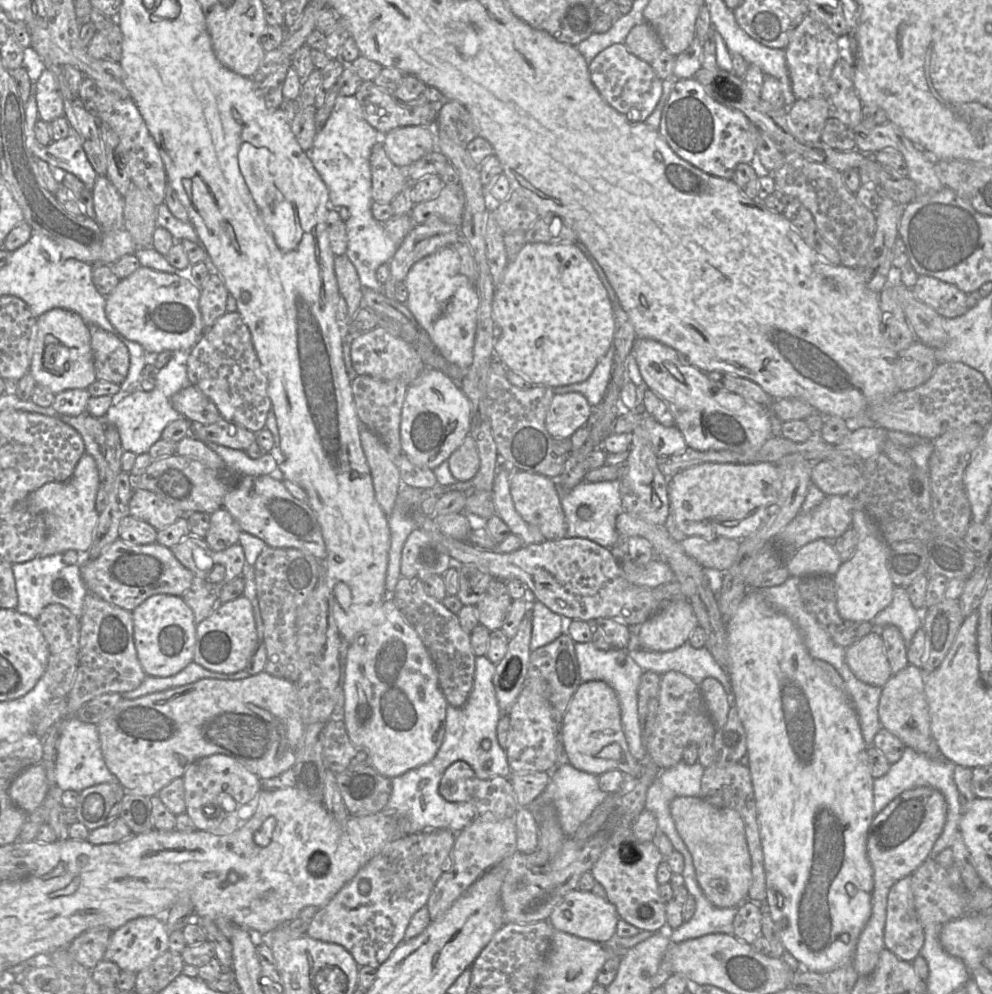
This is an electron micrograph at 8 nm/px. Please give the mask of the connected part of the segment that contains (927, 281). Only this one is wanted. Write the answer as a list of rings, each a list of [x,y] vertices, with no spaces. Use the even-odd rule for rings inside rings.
[[[918,275],[915,285],[910,288],[923,303],[931,306],[942,317],[955,318],[967,312],[967,294],[957,286],[928,275]]]

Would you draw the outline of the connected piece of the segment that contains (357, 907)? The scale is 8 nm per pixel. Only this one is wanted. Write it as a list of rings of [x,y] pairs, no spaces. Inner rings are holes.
[[[428,829],[386,844],[325,906],[317,910],[306,932],[307,936],[339,944],[353,956],[359,967],[371,966],[377,969],[403,941],[411,918],[419,909],[426,906],[436,882],[448,870],[456,834],[448,829]],[[363,881],[370,883],[370,891],[366,894],[359,890]]]

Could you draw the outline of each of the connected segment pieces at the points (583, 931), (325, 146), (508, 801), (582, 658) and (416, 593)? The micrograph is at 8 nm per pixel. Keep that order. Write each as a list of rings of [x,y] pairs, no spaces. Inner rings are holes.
[[[577,888],[565,895],[547,921],[550,922],[555,930],[594,942],[604,943],[616,936],[618,920],[617,909],[608,899],[594,894],[593,891],[581,891]]]
[[[356,95],[338,96],[329,118],[318,131],[312,148],[305,152],[327,186],[333,208],[346,207],[350,212],[350,217],[345,223],[347,232],[347,251],[345,254],[354,265],[361,285],[379,293],[383,292],[383,284],[376,280],[376,270],[380,265],[391,261],[400,245],[390,238],[383,224],[375,220],[371,212],[373,199],[371,196],[370,156],[373,146],[378,142],[382,142],[382,136],[365,119]]]
[[[456,761],[445,770],[440,781],[439,793],[449,802],[469,802],[475,807],[477,815],[490,813],[498,820],[513,818],[518,809],[522,808],[517,803],[509,778],[498,776],[480,780],[464,761]]]
[[[591,641],[574,643],[574,649],[582,682],[601,680],[610,685],[616,692],[621,709],[622,728],[629,750],[636,760],[645,760],[647,751],[643,745],[638,713],[638,688],[644,670],[637,665],[626,652],[626,649],[600,650]]]
[[[401,576],[392,592],[392,600],[428,650],[437,669],[439,685],[447,704],[463,706],[473,686],[476,656],[472,651],[470,635],[461,628],[457,614],[426,594],[422,581],[418,579]]]

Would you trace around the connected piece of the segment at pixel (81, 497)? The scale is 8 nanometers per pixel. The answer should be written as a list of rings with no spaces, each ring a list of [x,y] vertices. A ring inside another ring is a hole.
[[[84,453],[68,480],[46,483],[27,496],[25,499],[27,510],[42,515],[47,529],[44,546],[39,556],[64,553],[71,549],[85,554],[89,550],[99,517],[95,508],[99,485],[96,461],[91,455]]]

